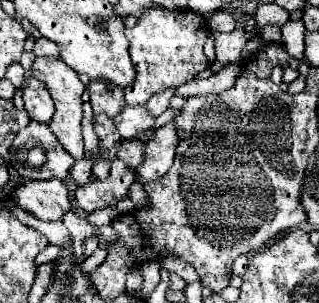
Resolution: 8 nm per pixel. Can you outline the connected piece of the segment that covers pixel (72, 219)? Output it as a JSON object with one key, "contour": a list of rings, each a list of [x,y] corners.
{"contour":[[[70,210],[66,212],[62,218],[64,226],[71,232],[74,253],[77,258],[83,255],[83,240],[97,236],[98,228],[90,226],[84,218],[78,216],[78,214]]]}

